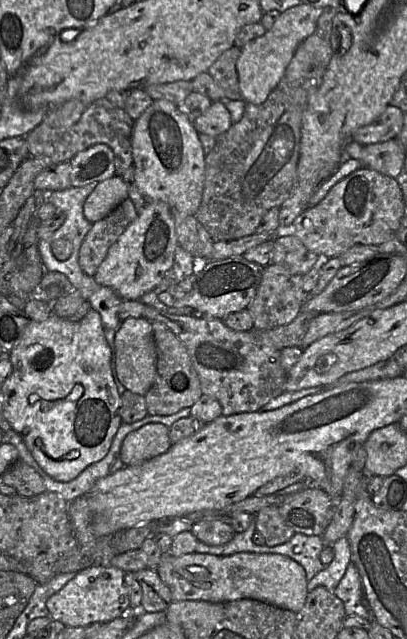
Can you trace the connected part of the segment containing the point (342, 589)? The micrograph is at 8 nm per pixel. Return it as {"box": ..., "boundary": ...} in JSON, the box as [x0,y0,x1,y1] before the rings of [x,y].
{"box":[329,563,368,620],"boundary":[[[349,563],[336,587],[329,592],[342,601],[346,616],[360,616],[368,620],[368,612],[362,605],[359,573],[354,563]]]}

